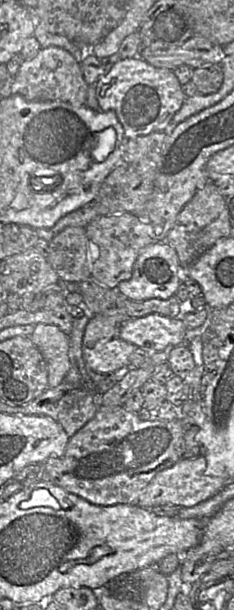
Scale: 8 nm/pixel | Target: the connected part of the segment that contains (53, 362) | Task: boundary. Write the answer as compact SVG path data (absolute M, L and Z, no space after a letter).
M35 324L29 336L47 364L48 387L59 386L70 369L70 339L55 325Z

